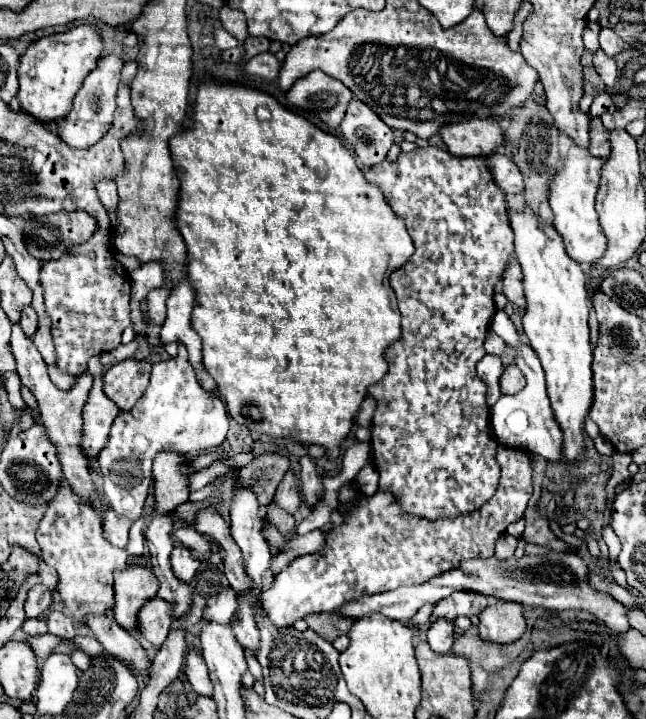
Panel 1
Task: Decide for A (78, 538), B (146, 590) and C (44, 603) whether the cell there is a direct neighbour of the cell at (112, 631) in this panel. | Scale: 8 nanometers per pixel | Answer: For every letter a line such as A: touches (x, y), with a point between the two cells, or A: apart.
A: touches (97, 615)
B: touches (120, 625)
C: apart

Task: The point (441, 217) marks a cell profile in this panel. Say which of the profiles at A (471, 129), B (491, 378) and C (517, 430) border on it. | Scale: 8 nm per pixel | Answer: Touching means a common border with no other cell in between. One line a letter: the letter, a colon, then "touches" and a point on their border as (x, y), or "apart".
A: touches (465, 156)
B: touches (482, 381)
C: touches (490, 429)

